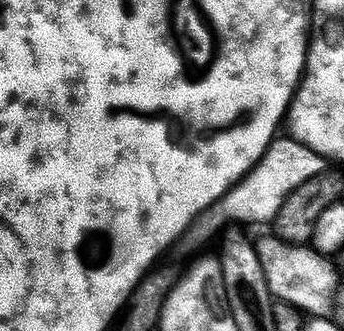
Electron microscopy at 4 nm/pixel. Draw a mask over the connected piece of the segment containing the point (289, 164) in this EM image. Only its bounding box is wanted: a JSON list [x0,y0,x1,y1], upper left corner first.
[177,136,328,255]

